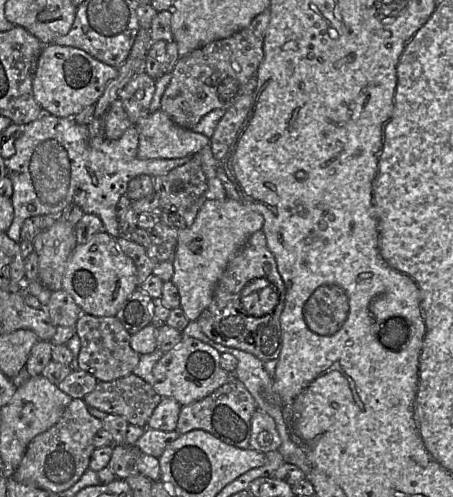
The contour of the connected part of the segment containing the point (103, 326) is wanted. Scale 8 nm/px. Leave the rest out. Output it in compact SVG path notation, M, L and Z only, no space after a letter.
M82 313L75 325L80 338L78 368L93 375L99 382L109 382L133 373L140 354L130 346L131 334L116 316L96 317Z

